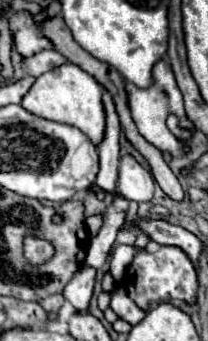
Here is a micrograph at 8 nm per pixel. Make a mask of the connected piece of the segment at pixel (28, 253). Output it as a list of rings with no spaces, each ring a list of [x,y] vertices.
[[[25,238],[25,258],[27,262],[31,262],[33,266],[43,264],[47,258],[51,258],[53,254],[53,246],[49,242],[43,242],[41,238]]]

